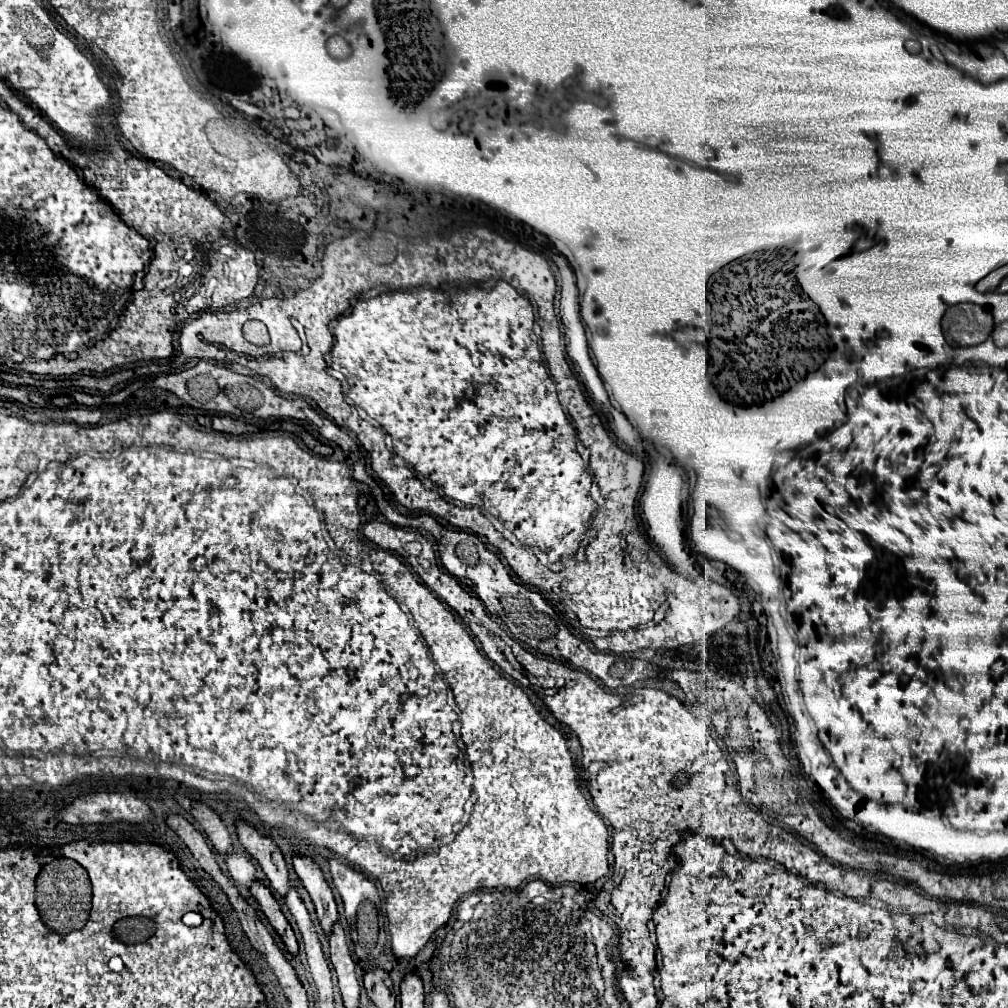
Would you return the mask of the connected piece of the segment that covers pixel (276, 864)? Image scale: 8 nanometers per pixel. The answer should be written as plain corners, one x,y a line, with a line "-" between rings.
238,821
236,823
236,833
238,833
238,839
244,845
244,849
254,859
258,859
260,867
264,869
264,873
270,879
270,883
276,889
276,893
280,893
284,897
286,891
290,889
290,881
288,881
286,861
282,857
282,851
278,849
278,845
270,837
258,833
246,821

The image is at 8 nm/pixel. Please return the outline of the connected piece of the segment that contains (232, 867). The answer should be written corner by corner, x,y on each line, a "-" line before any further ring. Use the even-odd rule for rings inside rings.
230,851
230,853
226,855
226,865
228,865
230,877
232,877
236,883
240,883
240,885
250,887
250,883
256,879
256,877
254,877
256,869
254,869
252,861
250,861
244,853
240,853
240,851

